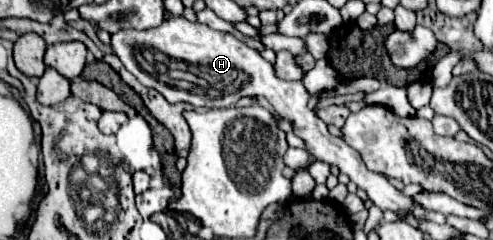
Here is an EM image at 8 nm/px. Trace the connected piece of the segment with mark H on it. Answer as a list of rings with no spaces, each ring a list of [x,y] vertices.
[[[174,16],[164,20],[160,26],[146,30],[118,30],[110,36],[114,54],[122,60],[126,70],[134,74],[144,86],[158,90],[170,104],[188,102],[202,108],[228,108],[234,106],[244,96],[264,96],[274,110],[288,122],[292,122],[294,134],[306,142],[306,150],[318,160],[336,164],[340,172],[362,188],[368,198],[380,210],[408,210],[416,220],[430,220],[444,224],[444,214],[422,208],[414,198],[404,196],[396,190],[386,176],[370,172],[354,148],[350,148],[342,138],[330,136],[326,124],[308,108],[310,94],[302,82],[286,82],[274,74],[274,68],[268,60],[262,58],[258,50],[248,48],[230,32],[216,32],[206,24],[190,22],[184,16]]]

